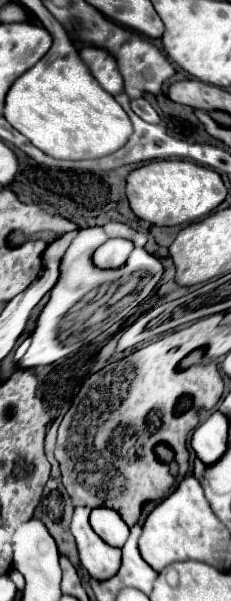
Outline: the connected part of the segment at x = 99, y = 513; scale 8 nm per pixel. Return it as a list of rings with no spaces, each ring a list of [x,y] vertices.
[[[93,509],[91,527],[111,547],[123,547],[125,539],[129,537],[129,527],[113,509]]]

